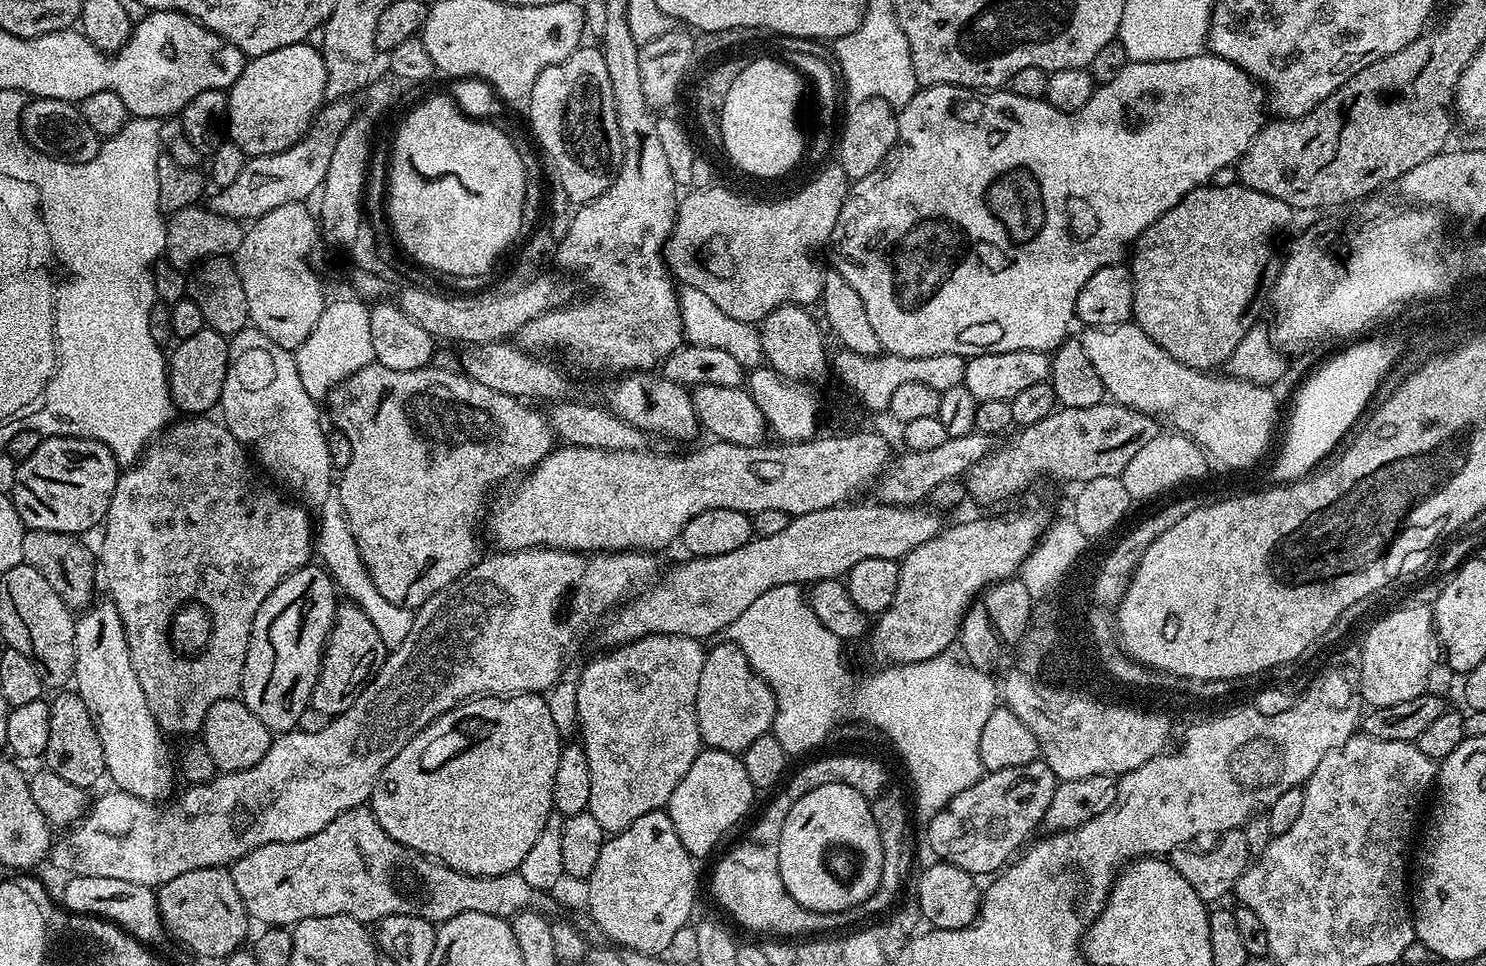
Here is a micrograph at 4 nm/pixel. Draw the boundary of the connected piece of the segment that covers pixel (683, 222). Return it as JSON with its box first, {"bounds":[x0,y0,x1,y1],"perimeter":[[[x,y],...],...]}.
{"bounds":[664,162,850,325],"perimeter":[[[838,162],[825,163],[820,173],[805,188],[797,190],[785,200],[772,200],[769,204],[755,204],[725,186],[697,188],[679,201],[676,225],[664,245],[664,262],[669,272],[681,285],[702,290],[722,310],[738,322],[755,325],[766,314],[784,304],[812,306],[824,295],[826,264],[820,261],[820,247],[832,238],[834,222],[842,214],[842,206],[848,197],[850,181]]]}

